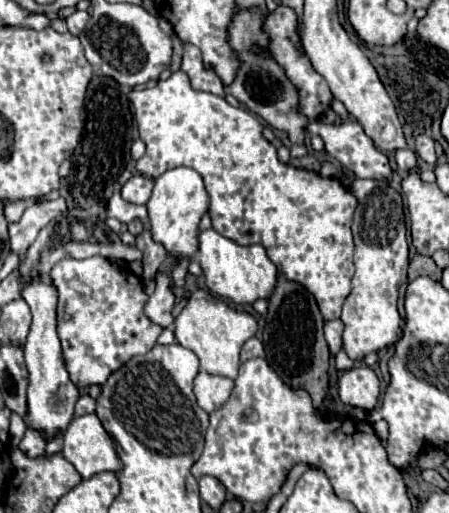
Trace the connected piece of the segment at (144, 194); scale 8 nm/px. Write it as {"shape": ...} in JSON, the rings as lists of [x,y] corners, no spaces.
{"shape":[[[134,174],[124,186],[122,186],[122,198],[132,204],[146,204],[150,200],[154,180],[146,178],[142,174]]]}

